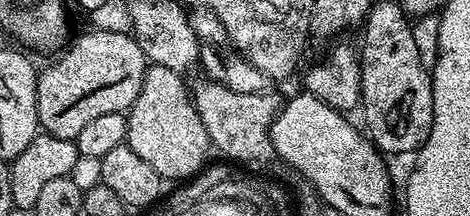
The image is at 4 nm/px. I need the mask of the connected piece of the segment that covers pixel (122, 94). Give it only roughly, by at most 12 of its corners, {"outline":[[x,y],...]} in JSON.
{"outline":[[128,32],[74,36],[37,74],[40,128],[125,113],[147,62]]}

